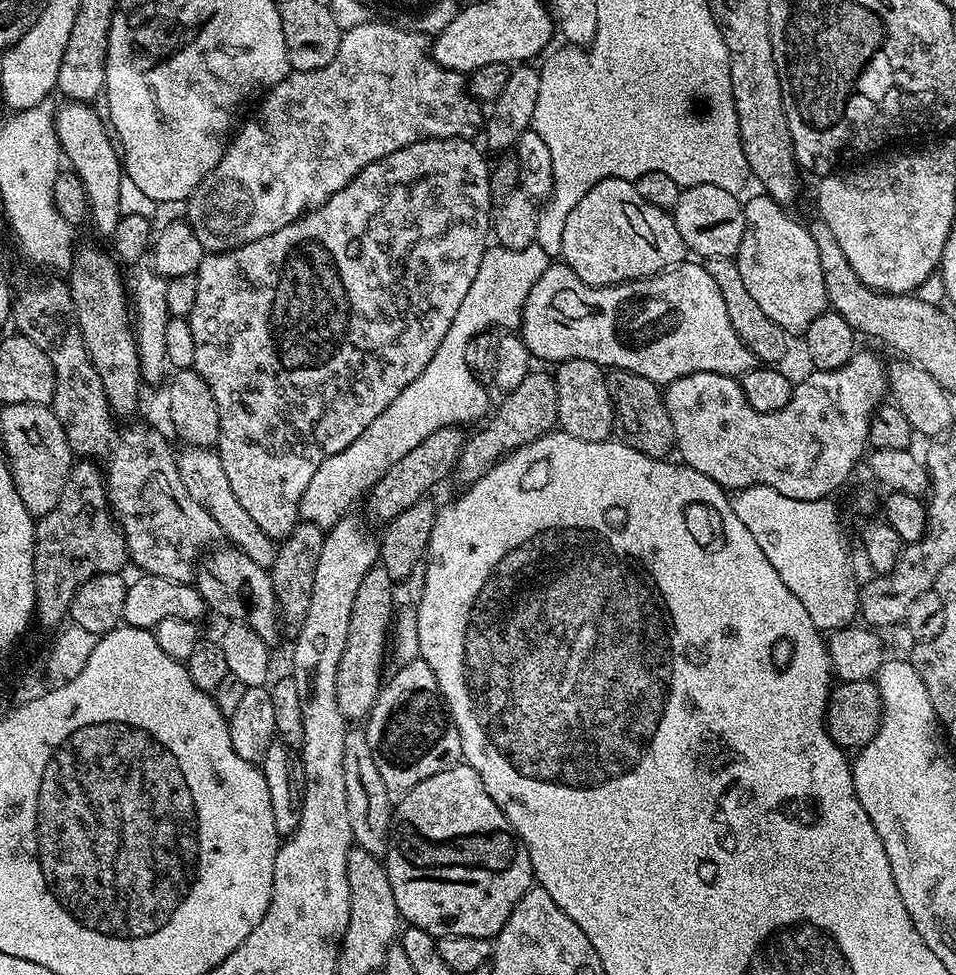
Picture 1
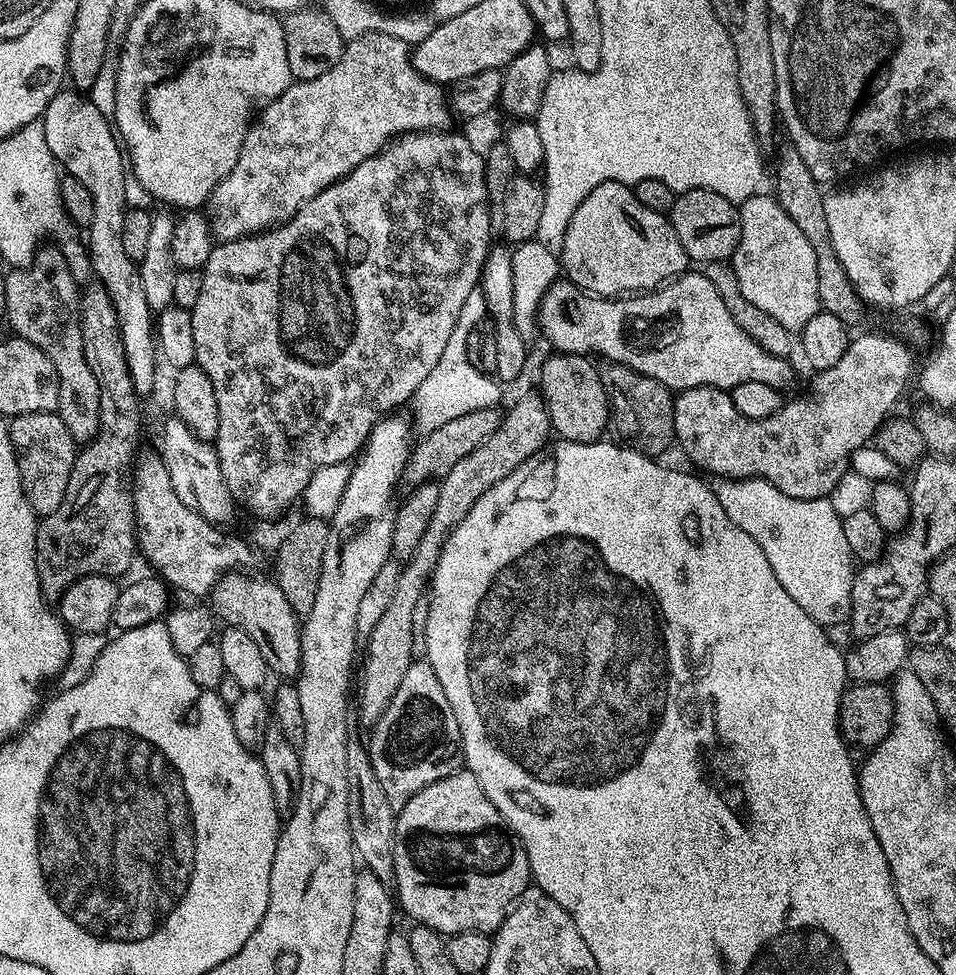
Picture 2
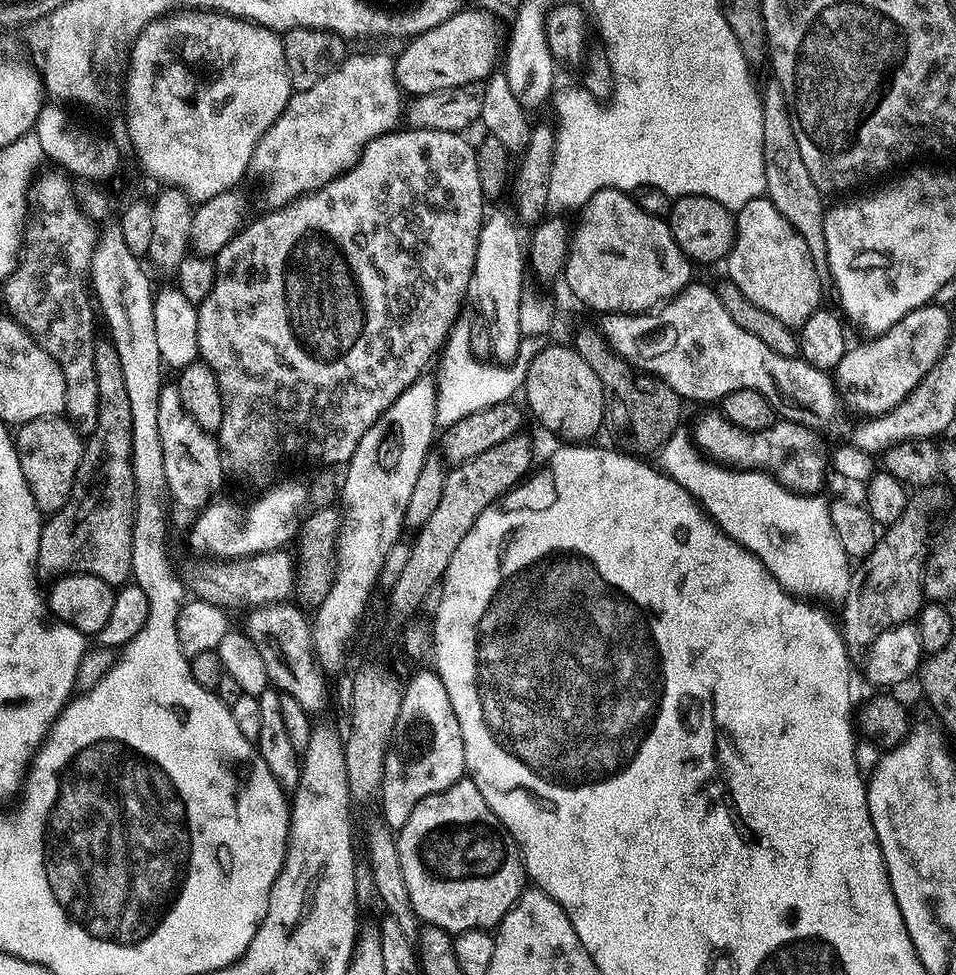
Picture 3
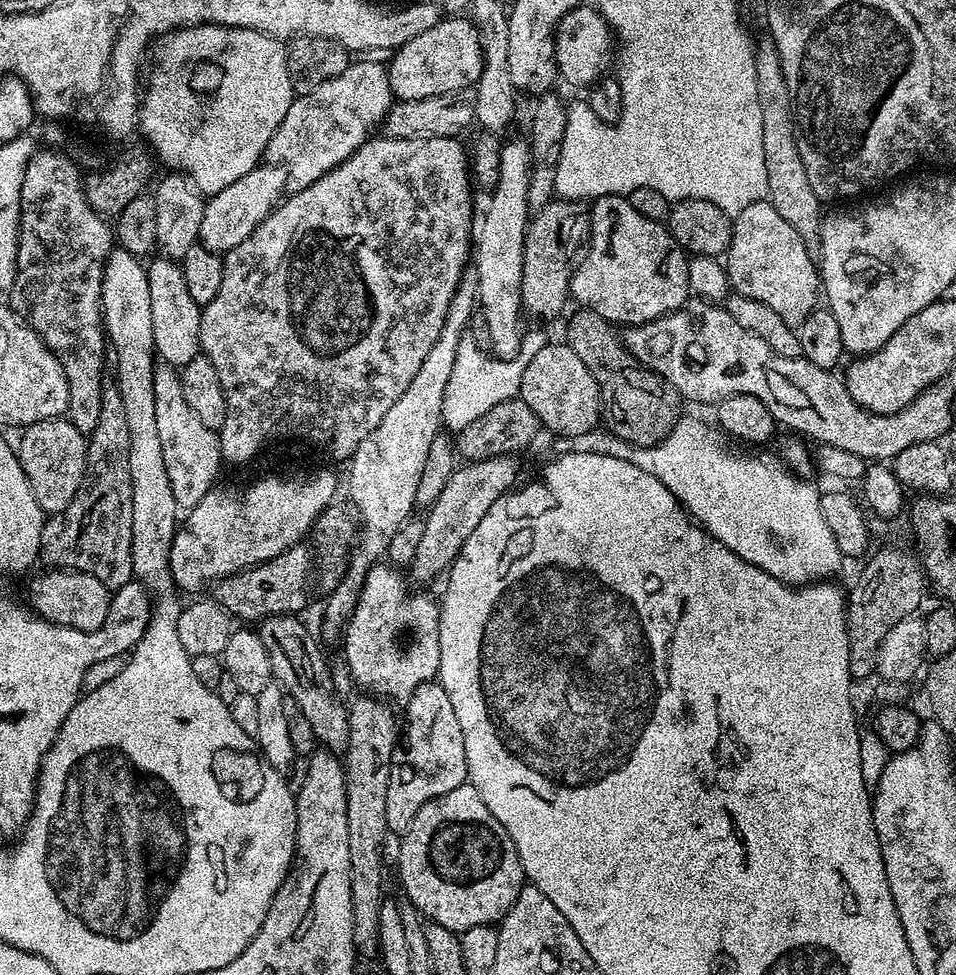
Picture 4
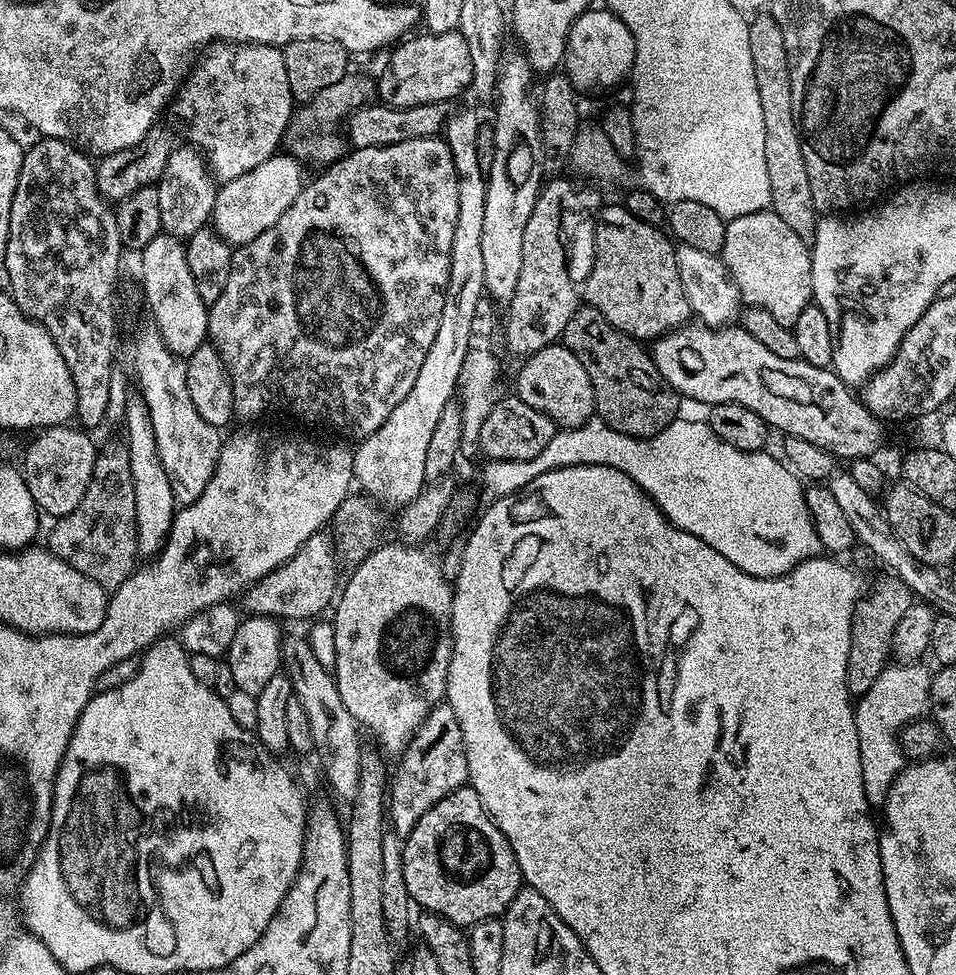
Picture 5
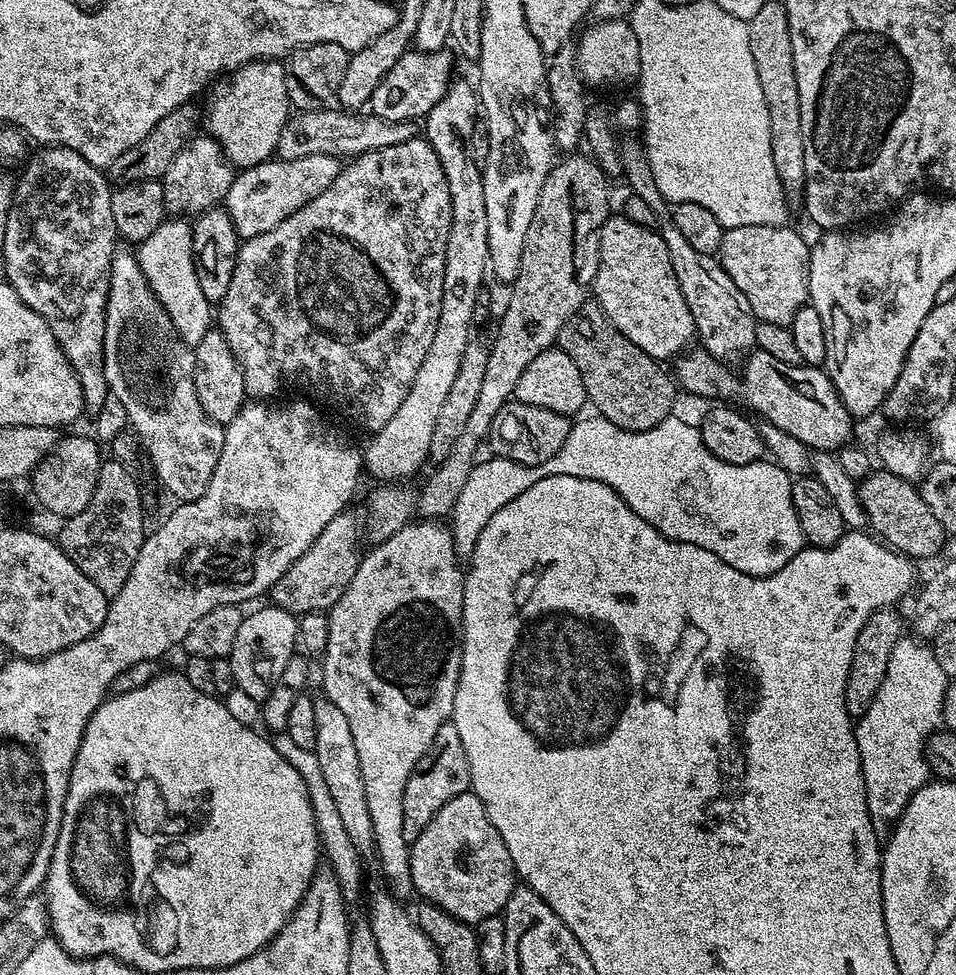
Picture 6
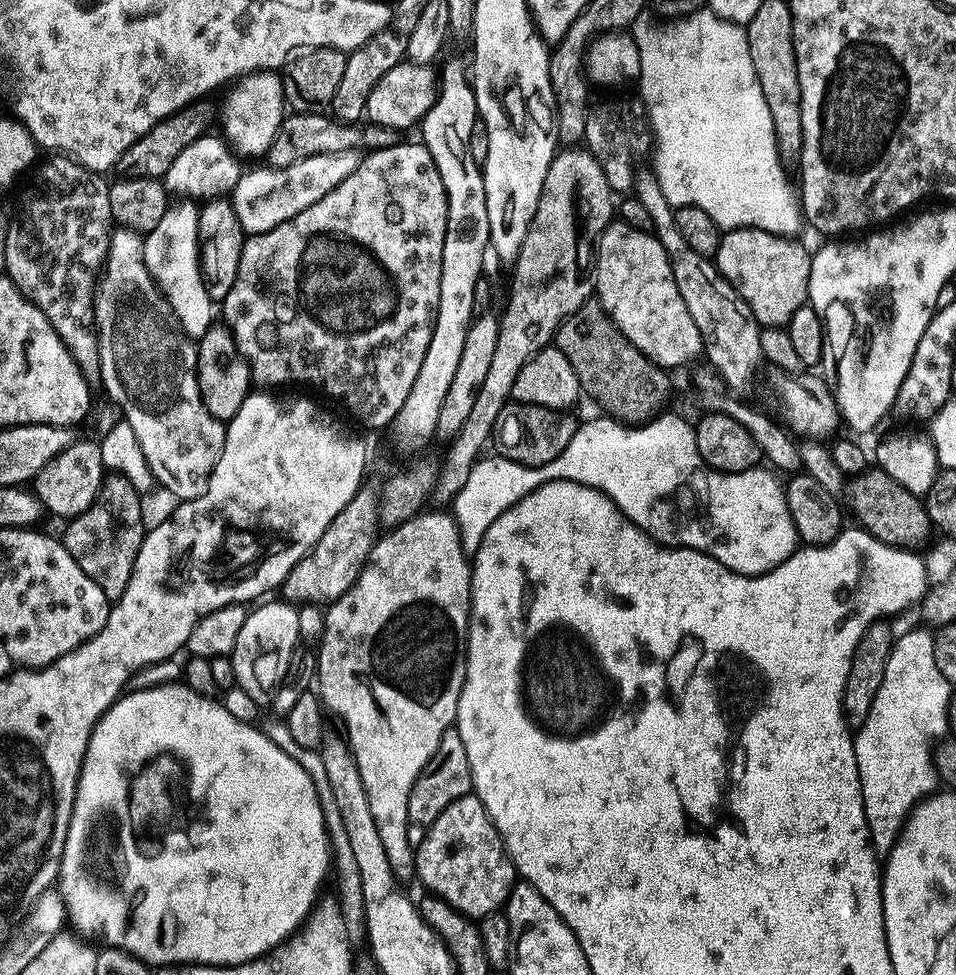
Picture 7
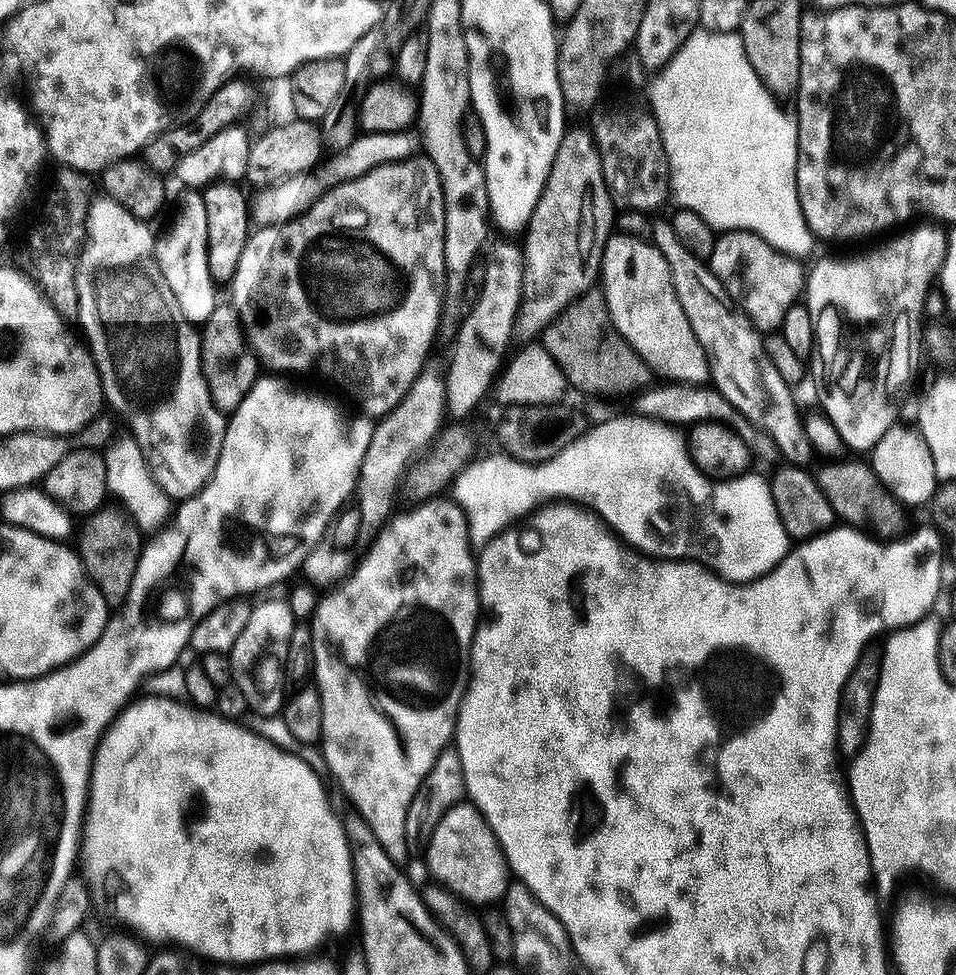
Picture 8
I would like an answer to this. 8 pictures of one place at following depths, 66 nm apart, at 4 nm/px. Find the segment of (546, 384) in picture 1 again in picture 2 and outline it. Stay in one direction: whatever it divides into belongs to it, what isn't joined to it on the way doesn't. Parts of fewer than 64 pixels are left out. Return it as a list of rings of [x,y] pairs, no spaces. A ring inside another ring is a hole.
[[[532,390],[525,396],[520,396],[512,404],[509,412],[503,413],[498,430],[478,446],[450,474],[446,474],[440,481],[438,490],[438,507],[434,509],[434,514],[430,514],[430,522],[426,526],[426,534],[418,542],[418,550],[409,560],[403,561],[400,577],[394,589],[394,595],[390,602],[386,602],[386,610],[382,618],[378,618],[378,626],[366,637],[368,653],[362,656],[364,665],[359,665],[358,680],[360,676],[360,693],[354,696],[354,708],[360,711],[360,720],[365,726],[371,726],[382,718],[386,706],[390,706],[390,698],[394,698],[394,693],[398,691],[398,685],[402,683],[402,677],[406,670],[414,663],[412,656],[412,630],[416,620],[416,607],[421,607],[426,593],[430,588],[430,581],[434,570],[438,566],[438,558],[446,538],[470,514],[470,506],[486,494],[502,478],[506,478],[522,462],[526,462],[530,457],[537,455],[549,443],[548,436],[553,435],[552,423],[548,417],[548,408],[544,405],[544,397],[539,391]]]

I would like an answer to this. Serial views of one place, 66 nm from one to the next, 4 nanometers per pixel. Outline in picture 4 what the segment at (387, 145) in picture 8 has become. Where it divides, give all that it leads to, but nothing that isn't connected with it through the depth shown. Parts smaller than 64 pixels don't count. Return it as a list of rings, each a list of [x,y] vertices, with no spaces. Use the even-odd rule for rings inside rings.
[[[257,166],[250,170],[250,174],[242,174],[242,178],[238,178],[238,182],[230,182],[226,190],[207,197],[200,219],[199,243],[211,252],[229,252],[271,214],[285,192],[284,174],[275,166]]]

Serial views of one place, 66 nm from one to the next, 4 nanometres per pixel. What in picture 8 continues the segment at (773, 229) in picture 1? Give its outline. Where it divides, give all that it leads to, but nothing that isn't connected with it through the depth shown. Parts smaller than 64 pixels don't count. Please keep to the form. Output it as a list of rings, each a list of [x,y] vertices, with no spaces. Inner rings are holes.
[[[721,231],[716,238],[710,267],[738,301],[745,316],[761,334],[775,333],[786,318],[786,310],[801,299],[806,288],[806,268],[797,257],[779,252],[753,232]]]

